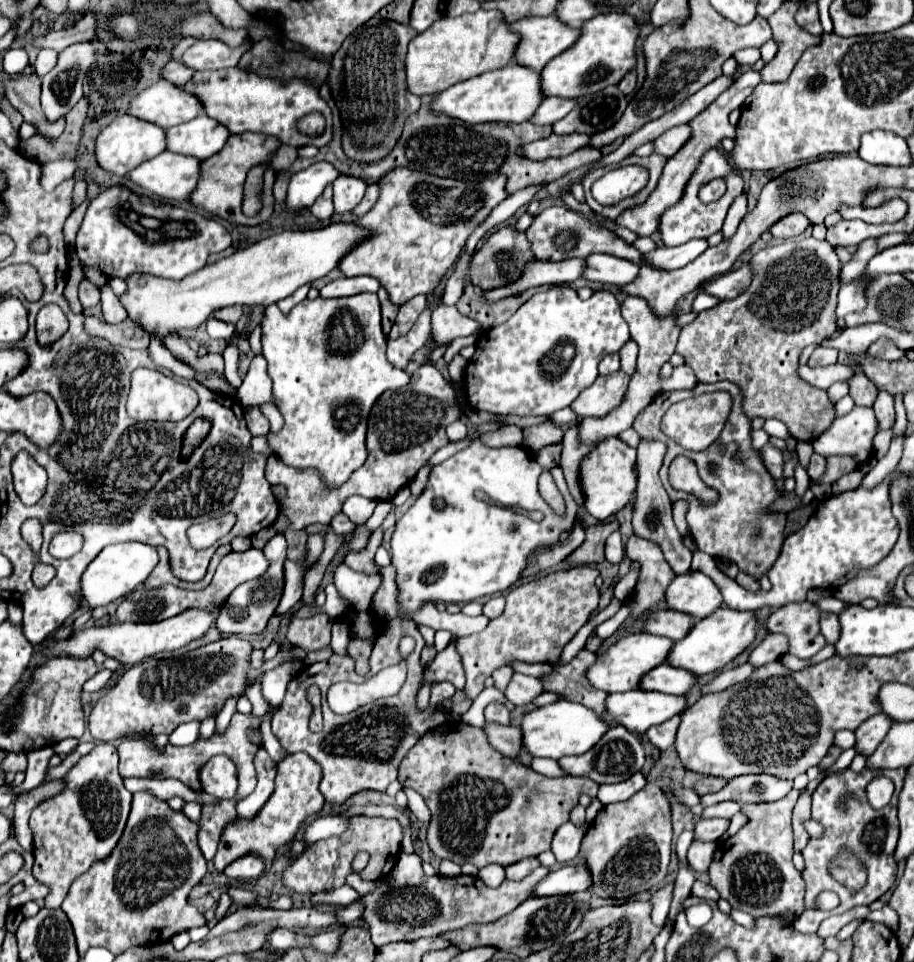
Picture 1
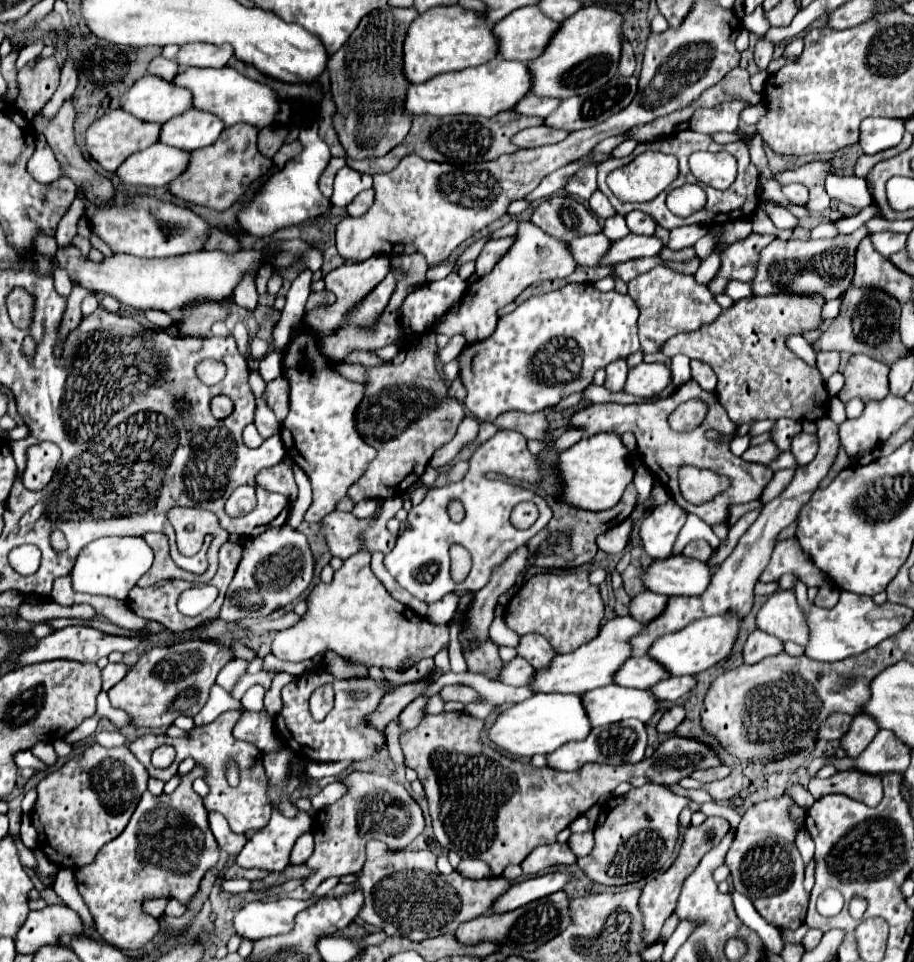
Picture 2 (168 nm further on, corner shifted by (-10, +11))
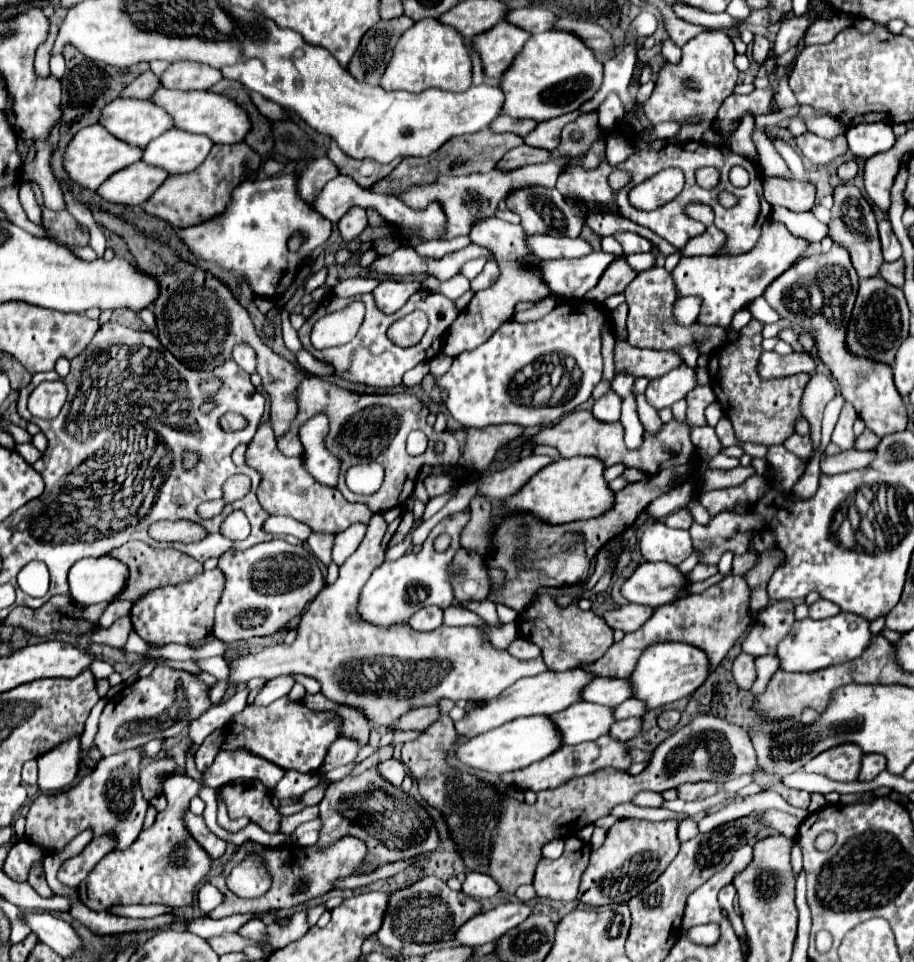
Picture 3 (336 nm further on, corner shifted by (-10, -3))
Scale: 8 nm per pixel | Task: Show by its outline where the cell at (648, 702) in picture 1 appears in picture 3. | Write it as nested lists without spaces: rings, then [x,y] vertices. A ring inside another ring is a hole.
[[[574,703],[572,707],[552,715],[556,727],[562,731],[562,741],[566,745],[578,745],[584,741],[594,741],[608,735],[610,727],[616,723],[614,709],[596,703]]]

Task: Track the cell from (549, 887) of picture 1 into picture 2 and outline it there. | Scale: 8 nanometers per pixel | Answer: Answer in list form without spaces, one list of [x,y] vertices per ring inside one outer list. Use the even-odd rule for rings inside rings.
[[[548,873],[548,875],[538,875],[532,879],[522,879],[514,883],[506,893],[494,901],[490,913],[508,913],[514,911],[522,905],[528,905],[530,901],[542,899],[554,891],[560,891],[568,881],[566,873]]]

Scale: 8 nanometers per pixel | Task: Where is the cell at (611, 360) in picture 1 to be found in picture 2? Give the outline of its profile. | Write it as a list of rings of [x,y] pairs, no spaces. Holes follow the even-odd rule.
[[[614,361],[606,367],[606,381],[604,387],[612,393],[622,393],[624,385],[626,385],[626,377],[628,377],[628,365],[626,361]]]

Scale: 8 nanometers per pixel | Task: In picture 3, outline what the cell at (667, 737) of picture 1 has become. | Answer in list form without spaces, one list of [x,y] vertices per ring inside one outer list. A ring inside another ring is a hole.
[[[664,711],[660,717],[658,717],[658,725],[660,725],[660,729],[676,729],[676,725],[678,725],[678,721],[680,721],[680,713],[678,711]]]

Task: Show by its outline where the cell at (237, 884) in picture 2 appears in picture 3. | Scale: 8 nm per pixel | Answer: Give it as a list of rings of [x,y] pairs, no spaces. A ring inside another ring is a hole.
[[[206,881],[200,891],[198,891],[198,905],[204,913],[216,909],[220,903],[224,903],[224,893],[220,889],[216,889],[210,881]]]

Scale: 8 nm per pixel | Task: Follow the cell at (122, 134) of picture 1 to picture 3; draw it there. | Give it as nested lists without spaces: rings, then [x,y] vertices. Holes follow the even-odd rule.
[[[96,123],[78,131],[76,137],[70,141],[64,155],[64,169],[70,175],[70,179],[78,181],[80,185],[88,189],[98,189],[110,175],[140,159],[142,159],[142,147],[134,147],[134,145],[122,143],[122,139],[114,139],[114,135],[110,135],[102,125]]]

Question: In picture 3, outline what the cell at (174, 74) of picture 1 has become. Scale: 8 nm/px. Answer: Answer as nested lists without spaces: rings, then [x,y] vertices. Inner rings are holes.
[[[146,71],[142,75],[138,75],[124,91],[122,97],[136,97],[136,99],[150,99],[150,95],[154,95],[154,91],[160,87],[158,77],[152,71]]]

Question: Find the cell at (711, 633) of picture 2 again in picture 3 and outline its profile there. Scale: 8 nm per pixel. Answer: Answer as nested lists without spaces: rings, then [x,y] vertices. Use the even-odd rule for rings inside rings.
[[[668,641],[668,643],[656,643],[642,653],[630,681],[634,685],[634,697],[646,701],[648,709],[656,709],[660,705],[678,701],[682,697],[690,697],[700,685],[704,685],[708,673],[710,673],[710,661],[702,649],[686,643]]]

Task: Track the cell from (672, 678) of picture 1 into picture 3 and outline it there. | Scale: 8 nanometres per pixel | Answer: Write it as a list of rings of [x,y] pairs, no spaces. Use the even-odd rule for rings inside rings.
[[[596,677],[582,691],[584,701],[608,707],[618,707],[620,703],[632,697],[634,697],[634,687],[630,687],[630,679],[618,679],[618,677]]]

